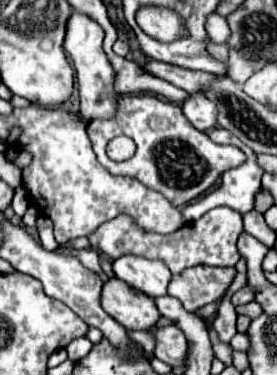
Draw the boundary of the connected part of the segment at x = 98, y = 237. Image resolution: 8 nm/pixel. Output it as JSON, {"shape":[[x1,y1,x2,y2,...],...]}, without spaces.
{"shape":[[217,207,205,213,199,221,183,225,179,231,171,235,159,235,159,233,143,233,131,217,115,217,111,221,105,221,99,225,95,233,91,233,89,245,91,249,109,255,109,259,117,259,123,255,139,255,147,259,159,259,163,261,173,275,181,273,187,267,195,265,215,265,215,267,235,267,235,263,241,259,237,251,237,239,243,233,243,219,237,211,229,207]]}

